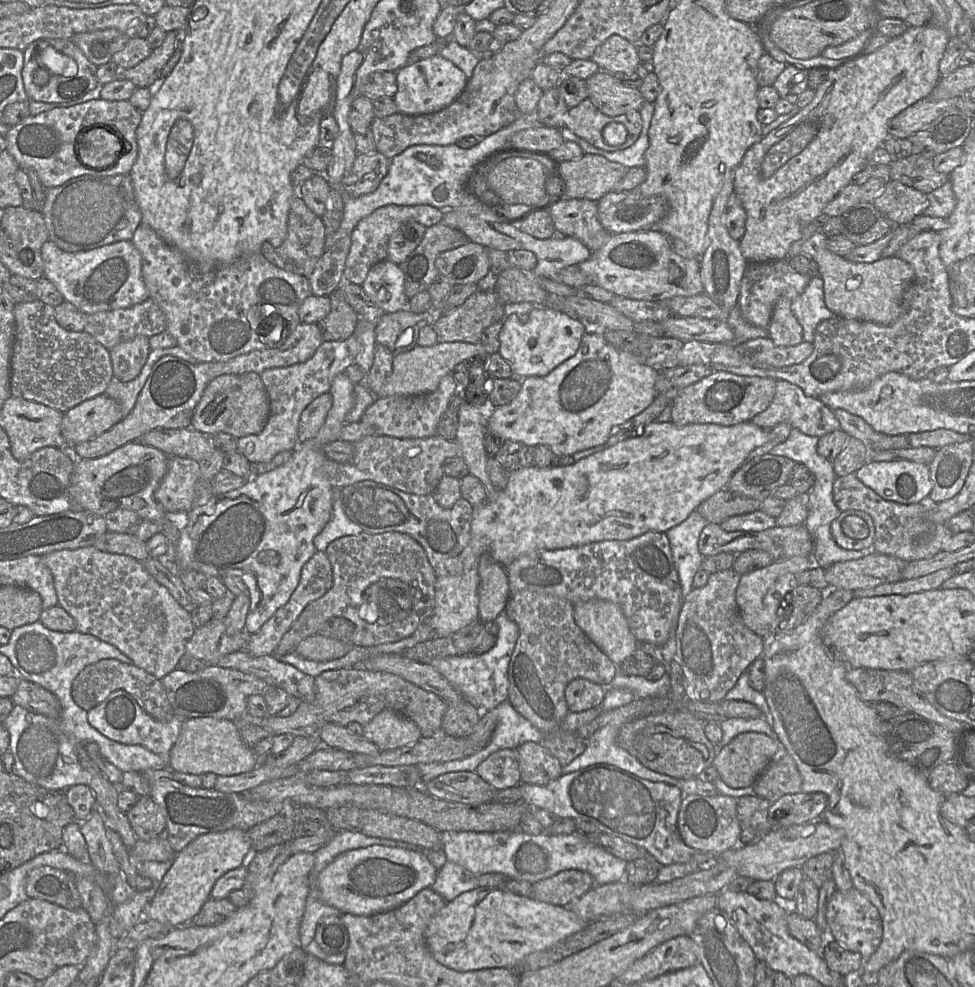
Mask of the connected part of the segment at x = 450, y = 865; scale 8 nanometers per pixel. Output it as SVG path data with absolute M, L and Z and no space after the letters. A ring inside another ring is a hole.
M447 861L438 870L435 882L430 888L449 902L460 894L478 887L476 877L477 875L459 864Z

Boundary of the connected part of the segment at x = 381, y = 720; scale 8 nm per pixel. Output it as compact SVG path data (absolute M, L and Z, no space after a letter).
M383 710L363 727L363 736L381 751L394 750L422 737L419 727L394 710Z

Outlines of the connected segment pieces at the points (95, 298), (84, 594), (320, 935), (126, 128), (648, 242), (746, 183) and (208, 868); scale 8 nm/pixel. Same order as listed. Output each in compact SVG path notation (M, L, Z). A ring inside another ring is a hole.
M48 239L42 245L43 277L51 281L70 302L86 315L129 308L149 298L142 277L141 255L130 240L122 240L95 249L66 252Z
M94 546L58 550L41 558L53 575L58 605L75 619L77 631L114 645L133 661L132 664L158 679L177 668L196 628L190 613L155 580L141 561L128 555L104 552Z
M340 915L321 919L315 929L314 941L328 954L345 953L349 945L349 935Z
M102 98L89 100L68 108L54 108L30 115L19 124L11 127L5 136L6 149L14 157L21 169L32 169L45 188L52 188L82 175L115 176L128 175L138 156L137 128L142 112L129 100L110 101ZM105 128L115 134L127 151L117 162L107 169L89 171L78 158L77 144L86 131Z
M656 229L612 234L598 251L578 266L590 284L619 297L664 302L677 296L703 293L699 259L685 258L676 253L669 237Z
M933 25L909 27L902 35L892 38L886 45L873 53L862 55L855 61L842 64L830 69L826 81L815 90L815 96L805 107L799 109L796 115L783 122L781 125L764 136L759 142L753 144L745 153L741 163L733 172L734 193L739 198L746 211L745 234L739 240L742 255L748 262L766 262L787 258L787 252L791 245L802 236L803 228L810 224L814 218L823 213L825 206L848 185L852 177L864 170L871 162L871 157L876 148L882 147L882 143L888 138L888 122L902 110L917 101L928 97L940 80L939 63L945 52L949 36L945 30Z
M231 828L198 836L177 853L153 899L145 906L145 919L170 926L191 923L204 903L211 898L211 891L216 881L228 871L245 865L251 855L250 839L244 830Z

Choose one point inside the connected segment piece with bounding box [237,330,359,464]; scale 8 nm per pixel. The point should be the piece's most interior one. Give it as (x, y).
(290, 389)

